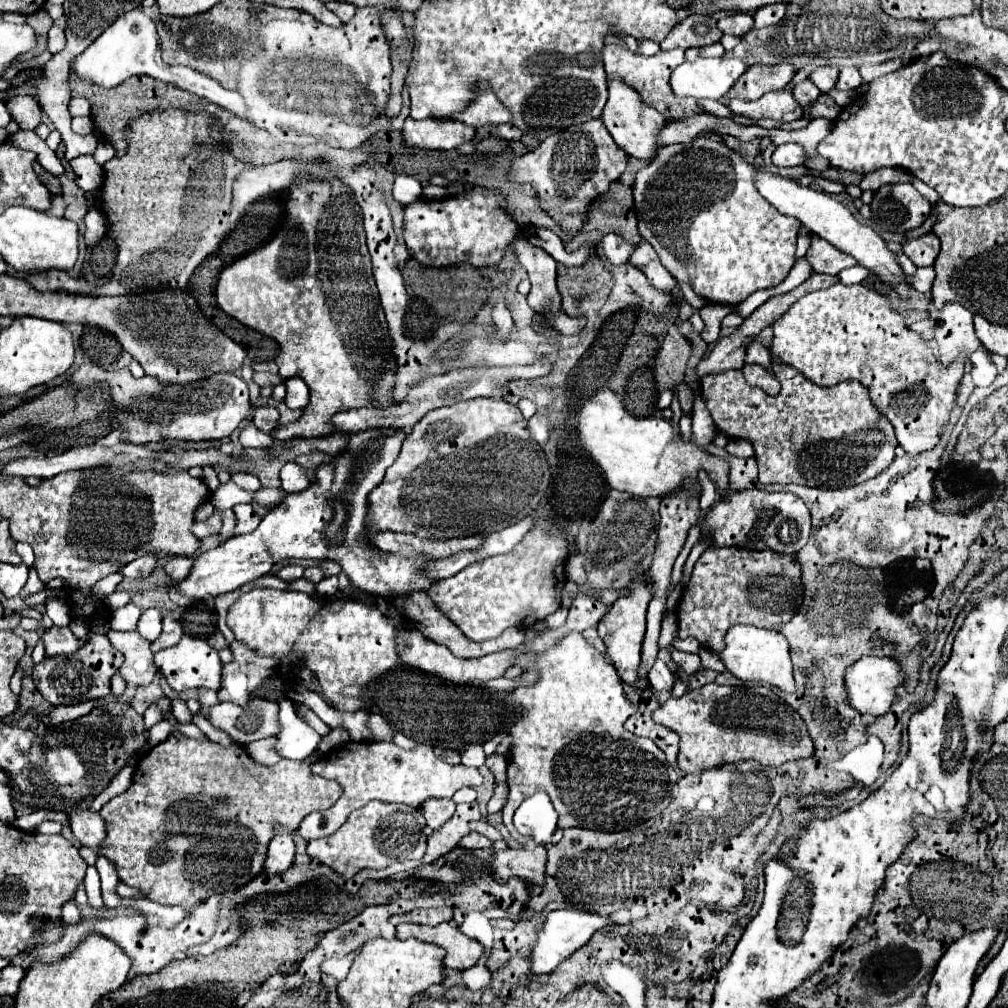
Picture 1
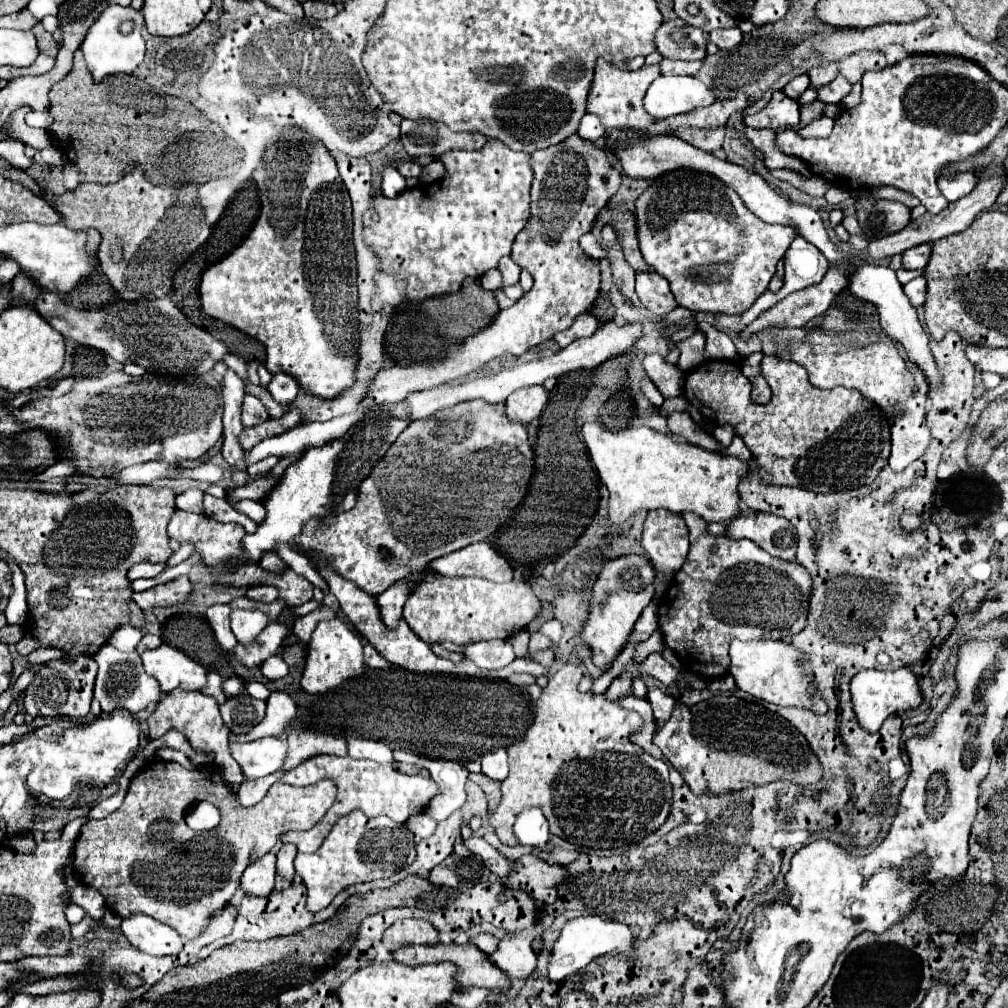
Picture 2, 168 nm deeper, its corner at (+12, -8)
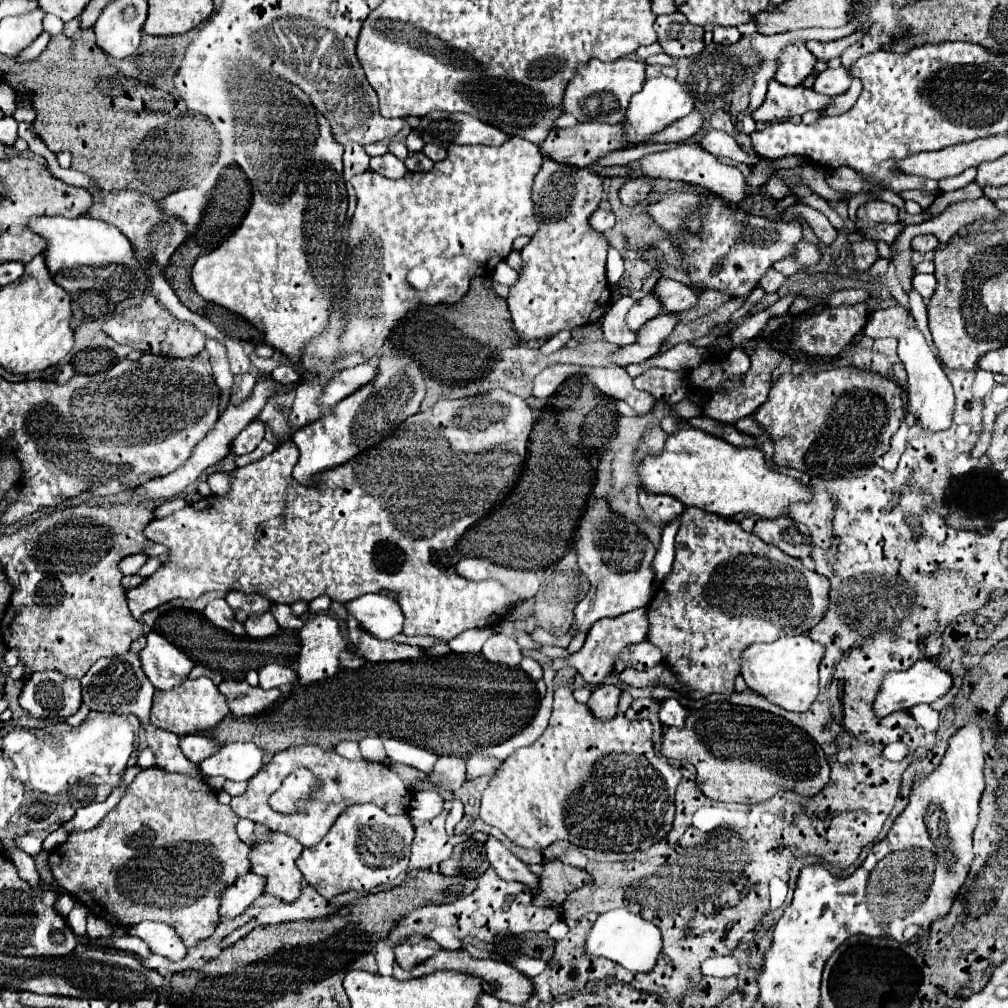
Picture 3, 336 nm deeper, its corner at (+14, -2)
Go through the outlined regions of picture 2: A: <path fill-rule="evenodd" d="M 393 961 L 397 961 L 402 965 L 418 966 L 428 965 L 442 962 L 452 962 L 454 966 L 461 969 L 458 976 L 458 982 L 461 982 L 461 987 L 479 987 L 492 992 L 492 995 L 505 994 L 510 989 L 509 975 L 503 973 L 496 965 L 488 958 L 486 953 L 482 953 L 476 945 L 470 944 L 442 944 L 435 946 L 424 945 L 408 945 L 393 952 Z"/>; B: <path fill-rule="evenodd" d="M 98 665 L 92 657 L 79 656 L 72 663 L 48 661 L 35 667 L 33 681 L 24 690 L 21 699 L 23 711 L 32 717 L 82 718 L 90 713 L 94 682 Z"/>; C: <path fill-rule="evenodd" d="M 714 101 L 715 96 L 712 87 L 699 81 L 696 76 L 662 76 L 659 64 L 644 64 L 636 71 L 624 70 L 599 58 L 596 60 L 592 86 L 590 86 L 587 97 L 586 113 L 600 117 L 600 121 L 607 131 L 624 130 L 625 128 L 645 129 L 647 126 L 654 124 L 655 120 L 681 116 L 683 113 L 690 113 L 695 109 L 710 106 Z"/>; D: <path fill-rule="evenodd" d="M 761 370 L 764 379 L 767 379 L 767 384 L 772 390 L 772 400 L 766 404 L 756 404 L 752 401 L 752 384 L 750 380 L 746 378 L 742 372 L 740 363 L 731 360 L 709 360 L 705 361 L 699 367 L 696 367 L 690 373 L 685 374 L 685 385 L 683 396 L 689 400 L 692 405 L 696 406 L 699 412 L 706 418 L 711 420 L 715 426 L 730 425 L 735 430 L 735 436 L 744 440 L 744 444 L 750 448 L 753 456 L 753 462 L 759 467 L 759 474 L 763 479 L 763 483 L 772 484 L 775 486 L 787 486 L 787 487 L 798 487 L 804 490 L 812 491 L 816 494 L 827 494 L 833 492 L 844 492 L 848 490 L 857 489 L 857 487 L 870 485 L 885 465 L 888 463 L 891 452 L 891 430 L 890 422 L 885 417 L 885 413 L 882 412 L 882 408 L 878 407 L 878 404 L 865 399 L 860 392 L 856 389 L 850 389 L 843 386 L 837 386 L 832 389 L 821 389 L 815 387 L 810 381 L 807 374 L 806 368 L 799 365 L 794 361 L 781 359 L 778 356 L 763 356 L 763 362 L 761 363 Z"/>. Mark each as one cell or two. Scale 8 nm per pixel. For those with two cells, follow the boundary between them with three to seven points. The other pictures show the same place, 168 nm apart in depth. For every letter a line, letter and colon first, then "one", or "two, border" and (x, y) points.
A: one
B: one
C: two, border (661, 75), (647, 87), (642, 98), (642, 108), (655, 119)
D: one

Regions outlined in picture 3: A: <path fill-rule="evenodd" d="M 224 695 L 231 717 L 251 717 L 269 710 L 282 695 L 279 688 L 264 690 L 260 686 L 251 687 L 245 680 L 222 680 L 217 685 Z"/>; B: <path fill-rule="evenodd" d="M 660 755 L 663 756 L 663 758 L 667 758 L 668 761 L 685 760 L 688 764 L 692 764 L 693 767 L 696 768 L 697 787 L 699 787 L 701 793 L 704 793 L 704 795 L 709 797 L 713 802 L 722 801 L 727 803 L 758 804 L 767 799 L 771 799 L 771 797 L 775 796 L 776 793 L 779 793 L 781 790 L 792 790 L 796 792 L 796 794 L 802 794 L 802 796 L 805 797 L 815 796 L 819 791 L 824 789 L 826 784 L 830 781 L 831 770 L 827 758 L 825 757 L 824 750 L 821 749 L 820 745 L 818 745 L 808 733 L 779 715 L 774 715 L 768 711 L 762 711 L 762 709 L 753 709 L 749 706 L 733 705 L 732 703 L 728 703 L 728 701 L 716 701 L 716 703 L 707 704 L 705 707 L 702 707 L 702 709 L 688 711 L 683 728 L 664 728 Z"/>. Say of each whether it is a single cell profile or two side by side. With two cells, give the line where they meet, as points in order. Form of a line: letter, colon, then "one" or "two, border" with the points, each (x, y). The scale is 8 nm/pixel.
A: one
B: one

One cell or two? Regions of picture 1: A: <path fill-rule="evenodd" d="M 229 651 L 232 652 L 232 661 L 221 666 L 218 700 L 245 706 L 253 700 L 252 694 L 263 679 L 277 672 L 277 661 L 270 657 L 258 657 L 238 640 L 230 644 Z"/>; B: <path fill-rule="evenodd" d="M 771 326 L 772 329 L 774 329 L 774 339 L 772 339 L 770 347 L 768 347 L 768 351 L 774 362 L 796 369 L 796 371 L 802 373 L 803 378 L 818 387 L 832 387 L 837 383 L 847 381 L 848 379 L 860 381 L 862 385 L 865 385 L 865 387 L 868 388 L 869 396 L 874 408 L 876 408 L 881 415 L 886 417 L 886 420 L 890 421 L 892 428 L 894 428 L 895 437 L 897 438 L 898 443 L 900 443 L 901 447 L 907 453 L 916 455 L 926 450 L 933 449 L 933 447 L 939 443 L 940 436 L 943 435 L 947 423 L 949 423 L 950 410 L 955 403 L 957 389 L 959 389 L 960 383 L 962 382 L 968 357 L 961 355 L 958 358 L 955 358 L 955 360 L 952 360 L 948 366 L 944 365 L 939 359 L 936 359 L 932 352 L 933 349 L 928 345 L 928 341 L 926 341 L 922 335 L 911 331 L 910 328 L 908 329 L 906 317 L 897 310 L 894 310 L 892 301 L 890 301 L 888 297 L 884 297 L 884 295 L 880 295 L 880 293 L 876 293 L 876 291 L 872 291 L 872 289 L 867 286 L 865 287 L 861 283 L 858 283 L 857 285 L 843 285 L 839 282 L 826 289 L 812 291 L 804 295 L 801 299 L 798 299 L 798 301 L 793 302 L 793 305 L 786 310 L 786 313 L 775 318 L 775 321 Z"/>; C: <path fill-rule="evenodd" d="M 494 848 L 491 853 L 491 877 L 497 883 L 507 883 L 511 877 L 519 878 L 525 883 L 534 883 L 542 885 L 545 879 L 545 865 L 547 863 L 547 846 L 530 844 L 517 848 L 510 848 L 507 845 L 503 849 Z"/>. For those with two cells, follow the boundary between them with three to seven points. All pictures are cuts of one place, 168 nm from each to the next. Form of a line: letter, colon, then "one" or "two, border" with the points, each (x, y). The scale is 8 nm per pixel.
A: one
B: one
C: one

